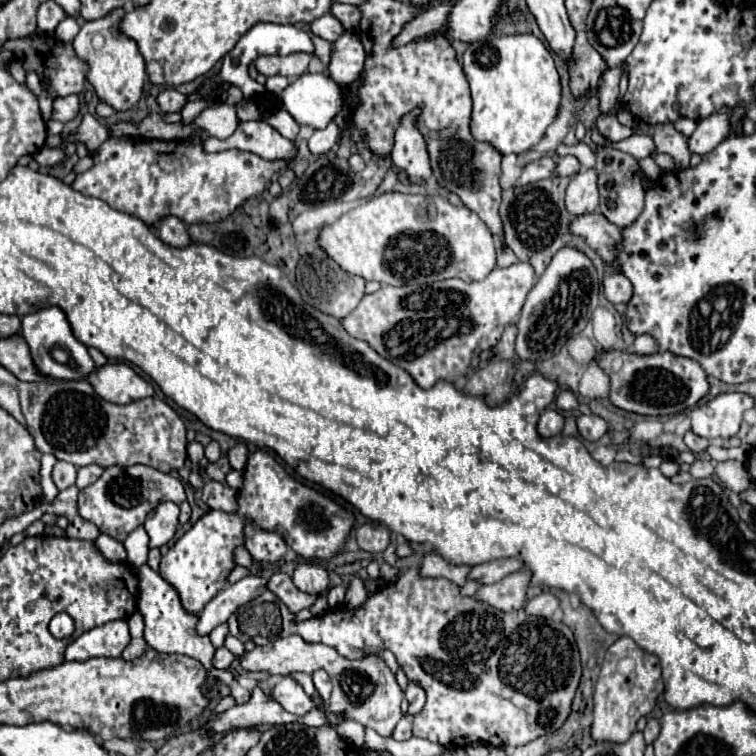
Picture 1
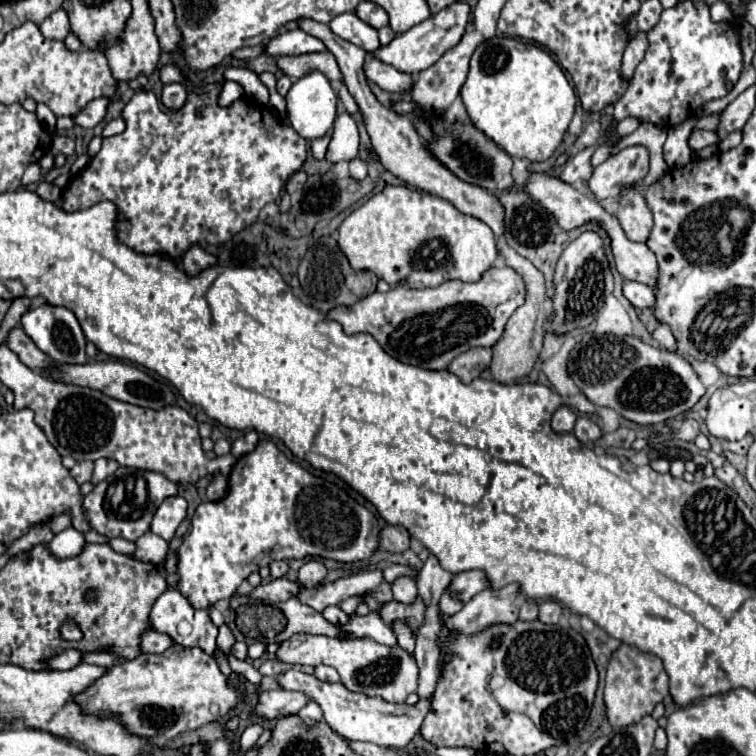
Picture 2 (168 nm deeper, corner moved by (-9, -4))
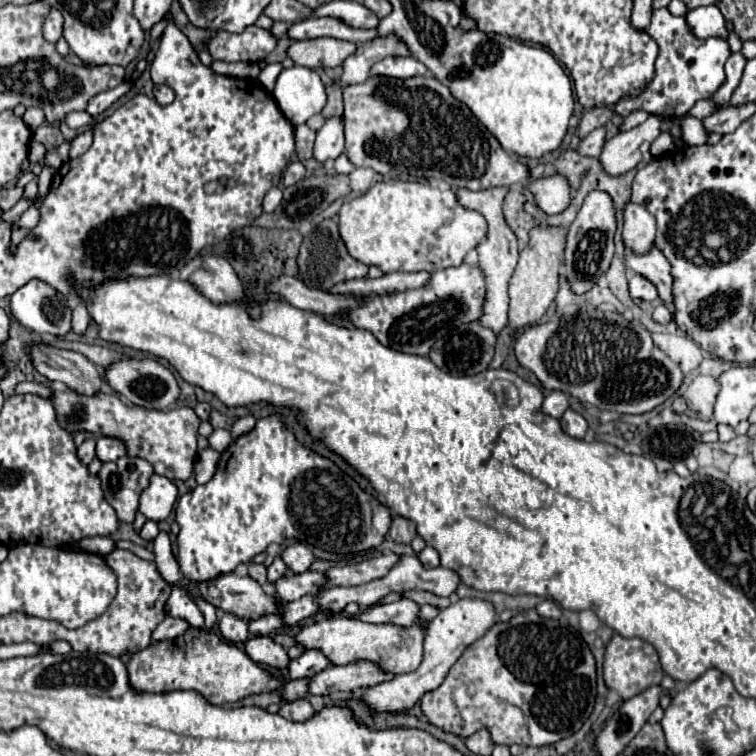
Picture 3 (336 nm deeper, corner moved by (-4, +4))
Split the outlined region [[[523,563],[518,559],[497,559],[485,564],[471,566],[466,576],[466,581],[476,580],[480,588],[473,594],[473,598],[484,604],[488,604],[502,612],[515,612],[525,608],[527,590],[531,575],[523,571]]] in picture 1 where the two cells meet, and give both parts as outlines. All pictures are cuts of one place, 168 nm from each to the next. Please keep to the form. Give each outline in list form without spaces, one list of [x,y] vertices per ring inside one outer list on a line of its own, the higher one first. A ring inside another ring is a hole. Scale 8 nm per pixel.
[[[497,559],[485,564],[471,566],[466,581],[476,580],[480,585],[495,584],[512,572],[523,569],[523,563],[518,559]]]
[[[517,570],[495,584],[480,585],[473,598],[502,612],[515,612],[525,608],[531,575]]]

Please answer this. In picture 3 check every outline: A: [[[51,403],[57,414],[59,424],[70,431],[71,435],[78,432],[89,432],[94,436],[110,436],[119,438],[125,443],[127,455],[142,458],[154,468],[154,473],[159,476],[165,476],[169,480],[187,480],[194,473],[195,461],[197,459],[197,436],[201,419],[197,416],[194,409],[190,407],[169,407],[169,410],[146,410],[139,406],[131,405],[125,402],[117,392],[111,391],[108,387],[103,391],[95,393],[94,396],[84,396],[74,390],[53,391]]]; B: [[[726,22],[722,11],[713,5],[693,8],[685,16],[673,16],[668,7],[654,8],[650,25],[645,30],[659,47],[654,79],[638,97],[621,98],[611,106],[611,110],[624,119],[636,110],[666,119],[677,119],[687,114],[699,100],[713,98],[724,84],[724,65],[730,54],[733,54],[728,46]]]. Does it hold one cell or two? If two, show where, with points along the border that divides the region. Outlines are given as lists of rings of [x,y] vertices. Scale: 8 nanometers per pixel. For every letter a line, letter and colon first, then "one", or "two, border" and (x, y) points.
A: one
B: two, border (685, 16), (685, 23), (689, 30), (699, 38), (716, 36), (726, 40)

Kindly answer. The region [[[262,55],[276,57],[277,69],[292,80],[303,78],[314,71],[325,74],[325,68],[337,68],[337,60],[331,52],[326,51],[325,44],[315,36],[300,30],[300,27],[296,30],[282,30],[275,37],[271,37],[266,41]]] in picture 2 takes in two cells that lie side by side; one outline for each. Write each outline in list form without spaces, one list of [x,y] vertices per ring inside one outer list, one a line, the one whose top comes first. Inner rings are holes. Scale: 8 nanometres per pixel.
[[[298,27],[296,30],[282,30],[266,41],[262,55],[272,57],[299,56],[301,54],[325,52],[321,40],[307,34]]]
[[[325,51],[299,56],[276,57],[276,65],[283,74],[296,80],[314,71],[325,74],[325,68],[337,68],[337,60],[331,52]]]

